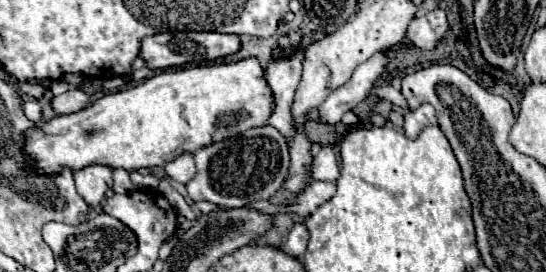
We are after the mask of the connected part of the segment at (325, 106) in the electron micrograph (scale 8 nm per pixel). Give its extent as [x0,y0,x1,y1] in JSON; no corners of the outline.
[318,52,388,124]

